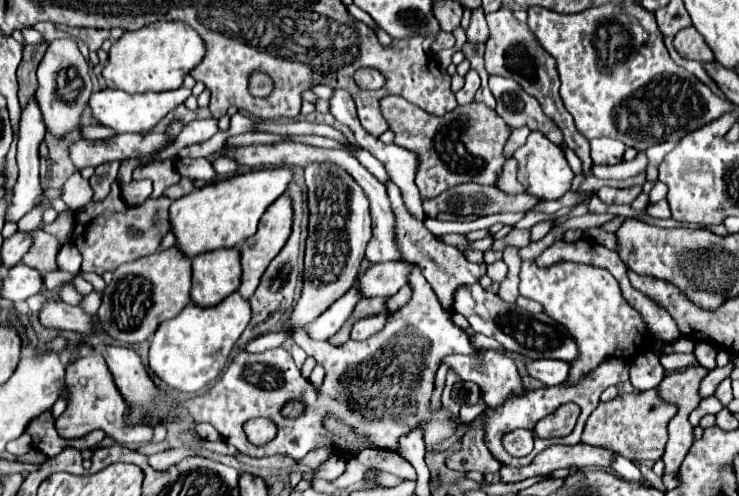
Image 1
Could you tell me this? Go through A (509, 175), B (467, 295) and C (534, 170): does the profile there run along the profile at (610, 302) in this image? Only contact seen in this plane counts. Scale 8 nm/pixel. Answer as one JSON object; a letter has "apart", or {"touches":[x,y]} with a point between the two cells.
{"A":"apart","B":{"touches":[564,329]},"C":"apart"}

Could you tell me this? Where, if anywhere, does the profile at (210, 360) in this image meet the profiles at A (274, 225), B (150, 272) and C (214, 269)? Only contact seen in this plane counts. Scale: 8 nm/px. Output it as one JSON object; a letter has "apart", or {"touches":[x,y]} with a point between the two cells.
{"A":{"touches":[242,295]},"B":{"touches":[167,320]},"C":{"touches":[214,304]}}

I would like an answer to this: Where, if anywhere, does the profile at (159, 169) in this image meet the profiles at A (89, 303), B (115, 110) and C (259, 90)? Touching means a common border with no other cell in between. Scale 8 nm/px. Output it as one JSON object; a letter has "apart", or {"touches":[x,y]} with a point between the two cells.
{"A":"apart","B":"apart","C":"apart"}

